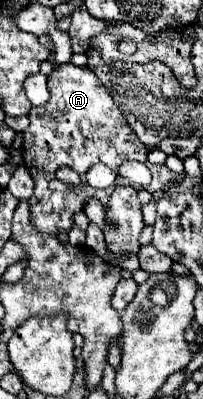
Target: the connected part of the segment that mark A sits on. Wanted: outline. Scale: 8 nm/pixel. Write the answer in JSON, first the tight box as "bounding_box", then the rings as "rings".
{"bounding_box":[21,64,179,234],"rings":[[[61,64],[51,72],[47,88],[51,98],[47,104],[37,106],[29,112],[31,124],[23,130],[25,140],[21,146],[25,168],[29,168],[35,180],[35,192],[29,198],[31,216],[33,216],[33,224],[41,232],[57,234],[57,228],[69,230],[73,224],[73,214],[83,210],[83,202],[95,196],[101,204],[105,204],[105,200],[109,200],[109,192],[113,192],[115,188],[109,186],[103,190],[95,190],[89,184],[69,188],[55,178],[55,172],[61,166],[73,168],[75,172],[79,172],[79,176],[83,176],[83,182],[87,182],[85,172],[97,162],[113,166],[113,172],[117,172],[125,160],[139,160],[147,164],[153,174],[153,180],[147,186],[149,192],[157,192],[173,184],[173,180],[179,180],[179,176],[171,172],[165,164],[151,164],[147,160],[145,144],[137,140],[137,134],[129,128],[125,116],[115,106],[113,96],[107,92],[107,88],[97,80],[97,76],[89,68]]]}

